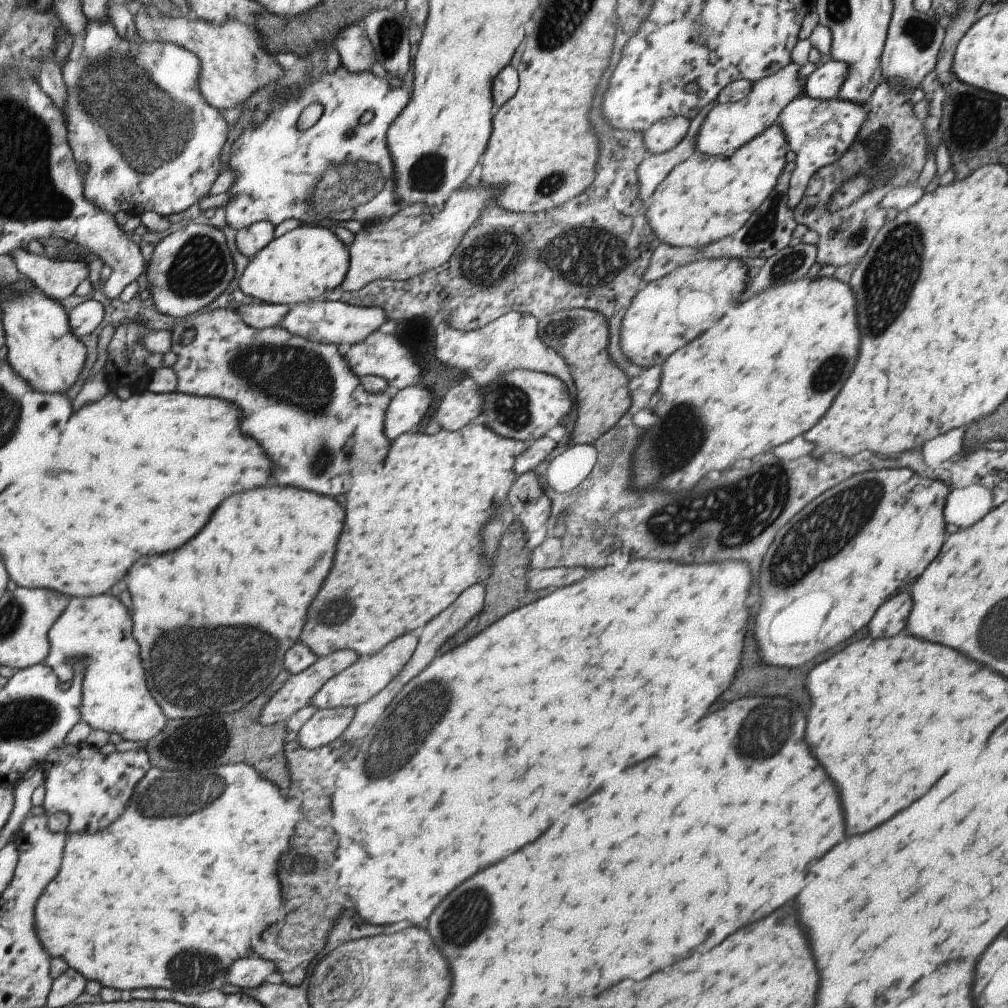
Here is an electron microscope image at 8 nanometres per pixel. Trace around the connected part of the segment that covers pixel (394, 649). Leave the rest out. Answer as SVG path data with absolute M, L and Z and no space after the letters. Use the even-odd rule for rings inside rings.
M406 633L401 637L395 638L379 650L376 654L359 656L359 659L335 674L312 698L310 705L318 706L318 709L328 709L336 707L358 706L365 703L372 697L378 696L381 690L390 684L397 676L410 657L414 654L418 644L418 637L414 633Z

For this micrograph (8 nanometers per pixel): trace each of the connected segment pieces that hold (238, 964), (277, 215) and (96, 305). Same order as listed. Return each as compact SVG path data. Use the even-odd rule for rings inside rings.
M252 955L232 962L232 966L226 972L226 982L238 988L258 988L266 984L265 978L274 972L277 972L276 962Z
M342 65L332 74L324 72L317 82L304 90L300 98L289 93L283 100L274 100L274 110L267 120L257 127L246 128L232 146L232 157L227 164L232 170L236 170L236 178L227 192L230 198L225 206L228 226L240 230L260 220L272 222L276 227L288 218L296 218L302 224L313 225L324 220L372 222L376 218L385 220L394 216L402 206L401 203L400 206L394 204L392 198L394 168L390 150L386 148L386 135L392 120L404 110L408 100L410 94L406 90L390 86L390 76L379 78L372 71L350 74ZM316 102L323 106L320 119L308 130L299 131L300 113ZM368 111L374 114L372 120L368 123L360 122L362 115Z
M90 299L78 304L69 314L70 330L76 338L84 338L92 334L102 320L104 320L105 308L95 299Z

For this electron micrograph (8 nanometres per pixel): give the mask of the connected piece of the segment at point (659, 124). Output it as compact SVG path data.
M668 116L657 120L644 131L644 146L652 155L674 148L688 132L691 120L684 116Z

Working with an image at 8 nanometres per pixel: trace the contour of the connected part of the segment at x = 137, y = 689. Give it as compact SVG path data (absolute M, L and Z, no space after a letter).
M110 593L71 597L66 610L48 631L48 642L50 650L43 663L54 670L60 681L71 680L71 663L78 653L84 653L87 672L80 716L90 728L114 732L130 742L148 742L164 730L168 718L147 687L140 646L133 636L131 612L118 597Z

